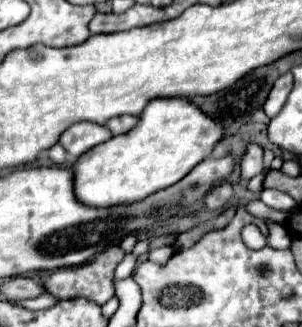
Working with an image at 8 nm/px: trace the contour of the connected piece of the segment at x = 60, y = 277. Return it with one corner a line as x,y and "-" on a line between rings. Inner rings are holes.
116,244
100,252
94,260
82,266
56,270
44,280
46,292
54,294
60,300
84,296
102,306
114,296
112,276
114,276
114,268
122,258
124,258
124,250

